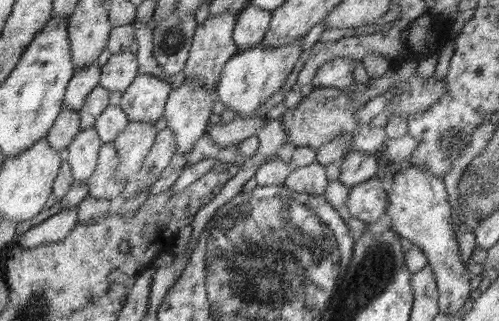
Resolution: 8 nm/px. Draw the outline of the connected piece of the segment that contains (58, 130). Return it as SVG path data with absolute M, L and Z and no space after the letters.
M63 105L56 120L54 120L54 124L52 124L48 134L45 136L51 147L63 156L63 160L66 160L67 146L80 130L80 121L78 111Z

